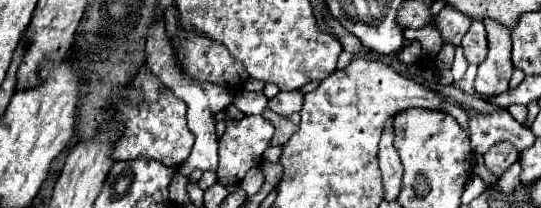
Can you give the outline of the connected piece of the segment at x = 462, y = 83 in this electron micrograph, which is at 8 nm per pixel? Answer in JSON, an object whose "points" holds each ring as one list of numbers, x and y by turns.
{"points":[[468,65,468,71,466,71,466,75,456,83,456,87,458,89,462,89,464,93,468,93,468,95,472,95,472,97,478,97,478,99,482,99,478,93,476,93,476,89,474,89,474,77,476,77,476,65]]}

